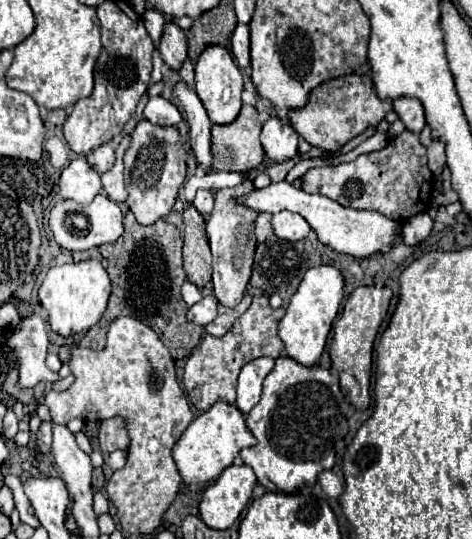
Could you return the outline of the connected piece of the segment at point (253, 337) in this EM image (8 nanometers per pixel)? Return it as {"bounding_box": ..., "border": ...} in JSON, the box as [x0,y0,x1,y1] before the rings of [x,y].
{"bounding_box":[183,295,285,411],"border":[[[255,295],[251,307],[235,321],[235,325],[223,337],[213,335],[203,337],[199,347],[195,347],[195,351],[189,355],[183,373],[185,391],[199,411],[209,409],[217,401],[235,403],[235,383],[243,363],[249,363],[251,359],[263,355],[275,359],[283,353],[283,341],[277,335],[277,325],[283,319],[283,315],[285,315],[283,307],[273,309],[265,295]]]}

